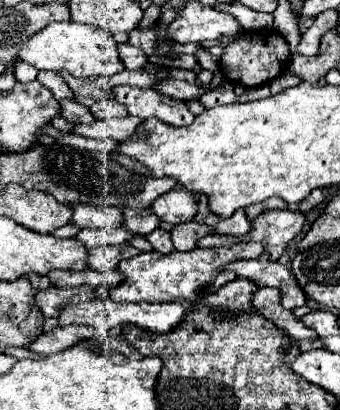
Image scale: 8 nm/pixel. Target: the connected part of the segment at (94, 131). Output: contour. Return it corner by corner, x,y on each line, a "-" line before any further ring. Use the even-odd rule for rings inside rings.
125,116
125,118
111,118
111,120
95,120
91,124
73,124
71,134
83,136
83,138
93,138
93,140
103,140
103,138
113,138
113,140
125,140
135,132
135,126
141,124
143,120
135,116

